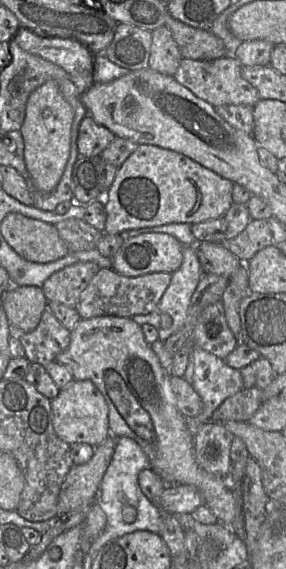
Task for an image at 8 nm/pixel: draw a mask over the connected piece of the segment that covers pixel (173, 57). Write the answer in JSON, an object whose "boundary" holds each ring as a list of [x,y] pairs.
{"boundary":[[[163,25],[151,31],[152,42],[148,67],[165,75],[173,76],[182,60],[182,55],[170,29]]]}

